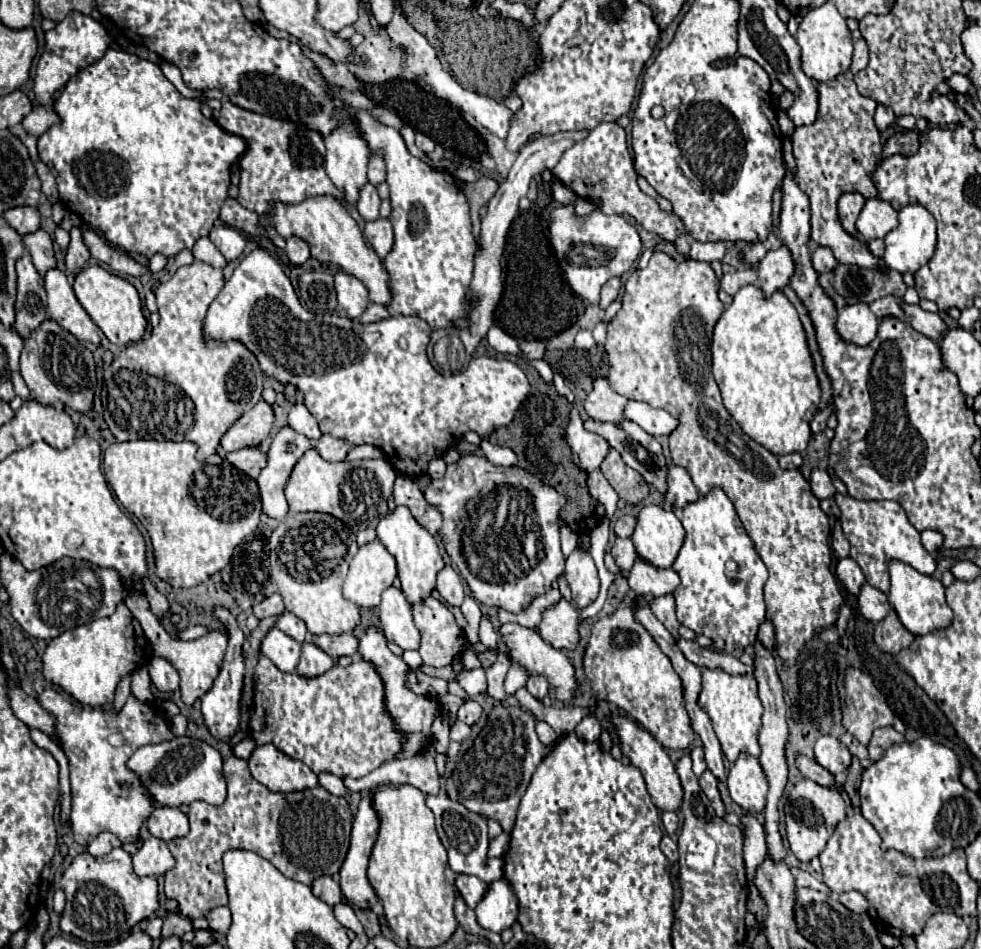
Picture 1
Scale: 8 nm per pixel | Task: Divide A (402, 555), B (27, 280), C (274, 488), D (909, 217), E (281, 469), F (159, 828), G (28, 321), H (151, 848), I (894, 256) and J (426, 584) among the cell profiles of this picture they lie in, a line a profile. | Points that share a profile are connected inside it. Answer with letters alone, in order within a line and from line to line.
A J
B G
C E
D I
F
H

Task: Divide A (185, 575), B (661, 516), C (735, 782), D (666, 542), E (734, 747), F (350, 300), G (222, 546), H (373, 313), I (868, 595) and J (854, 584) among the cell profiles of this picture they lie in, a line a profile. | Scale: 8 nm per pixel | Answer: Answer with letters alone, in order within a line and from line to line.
A G
B D
C
E
F
H
I
J

